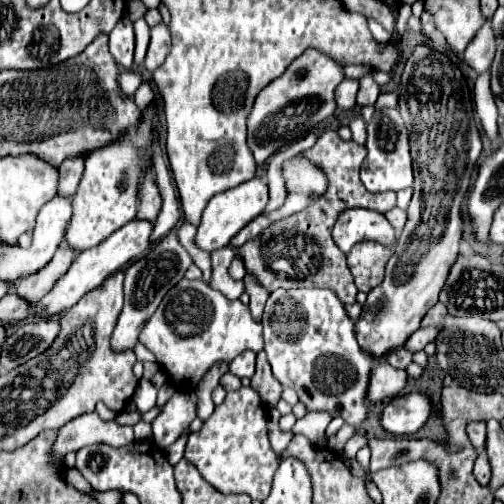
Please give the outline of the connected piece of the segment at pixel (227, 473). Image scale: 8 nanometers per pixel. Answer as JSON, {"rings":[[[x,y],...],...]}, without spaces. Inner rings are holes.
{"rings":[[[251,386],[227,392],[221,406],[215,408],[199,432],[191,432],[185,446],[185,460],[197,466],[203,478],[217,490],[229,494],[249,494],[253,500],[265,500],[271,492],[271,480],[279,458],[269,444],[269,410],[259,392]]]}

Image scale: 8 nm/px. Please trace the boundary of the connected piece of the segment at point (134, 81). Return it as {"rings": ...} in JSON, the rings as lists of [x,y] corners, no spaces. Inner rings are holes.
{"rings":[[[123,70],[123,72],[119,72],[119,76],[117,76],[117,84],[119,84],[119,88],[121,88],[121,92],[125,94],[125,96],[133,96],[133,92],[137,90],[137,86],[141,84],[141,76],[139,74],[135,74],[135,72],[131,72],[131,70]]]}

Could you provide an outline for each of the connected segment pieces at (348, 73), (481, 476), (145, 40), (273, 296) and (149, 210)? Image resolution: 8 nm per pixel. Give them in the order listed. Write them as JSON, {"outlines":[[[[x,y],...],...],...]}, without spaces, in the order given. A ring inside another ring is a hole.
{"outlines":[[[[349,65],[343,68],[345,78],[359,79],[365,74],[371,74],[373,69],[363,65]]],[[[485,450],[479,452],[479,456],[477,456],[477,460],[475,460],[475,470],[473,470],[473,474],[475,474],[475,478],[477,478],[477,482],[479,482],[481,486],[487,486],[487,484],[489,484],[489,480],[491,480],[491,466],[489,466],[489,462],[487,462]]],[[[139,18],[137,22],[133,22],[133,30],[135,30],[135,62],[141,64],[149,44],[149,26],[143,18]]],[[[279,288],[271,292],[261,324],[275,378],[297,392],[307,412],[341,416],[353,428],[367,420],[367,390],[377,360],[359,346],[355,322],[331,288]]],[[[147,170],[147,182],[143,182],[141,190],[141,204],[139,204],[139,214],[137,218],[151,218],[155,220],[161,210],[161,194],[153,182],[151,170]]]]}

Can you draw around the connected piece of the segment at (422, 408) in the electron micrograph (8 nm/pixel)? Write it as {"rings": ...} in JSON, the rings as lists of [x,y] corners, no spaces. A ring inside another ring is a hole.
{"rings":[[[421,392],[395,396],[381,414],[381,424],[397,436],[415,434],[431,416],[431,398]]]}

